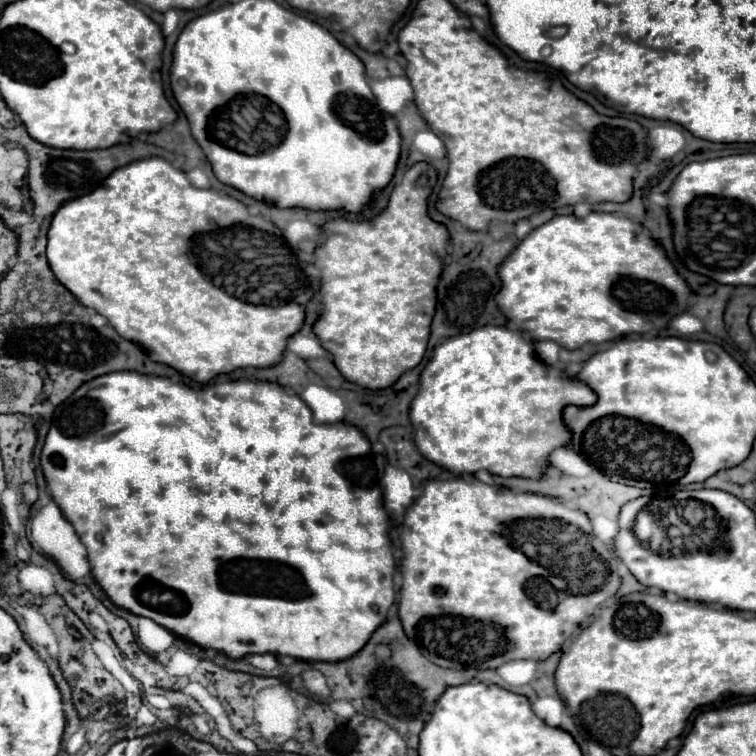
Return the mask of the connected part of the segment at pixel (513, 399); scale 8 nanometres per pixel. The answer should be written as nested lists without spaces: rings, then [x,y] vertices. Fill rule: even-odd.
[[[486,326],[486,328],[474,328],[474,332],[462,334],[462,336],[452,336],[450,340],[444,340],[442,344],[438,344],[432,352],[430,362],[424,366],[424,370],[420,372],[420,390],[416,394],[416,398],[410,404],[410,422],[414,426],[414,444],[420,450],[420,454],[424,458],[428,458],[430,462],[438,464],[440,468],[446,468],[454,474],[460,472],[468,472],[474,474],[478,470],[488,470],[494,476],[522,476],[522,478],[540,478],[542,468],[548,464],[548,456],[554,448],[558,446],[570,446],[570,432],[566,430],[564,422],[562,422],[562,408],[566,404],[576,404],[576,406],[592,406],[596,402],[596,394],[582,384],[576,378],[568,378],[564,376],[564,372],[550,368],[546,364],[542,364],[532,348],[532,342],[518,330],[508,330],[504,326]]]

